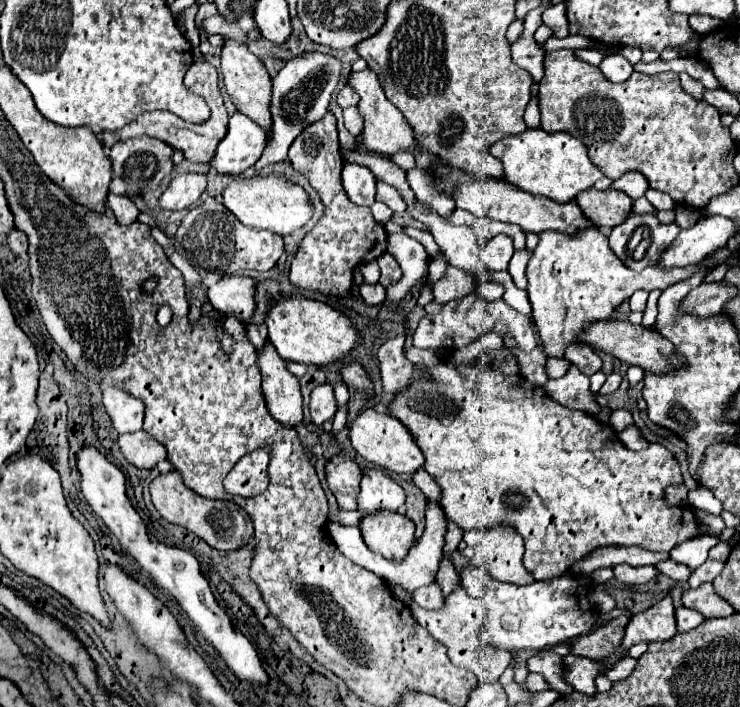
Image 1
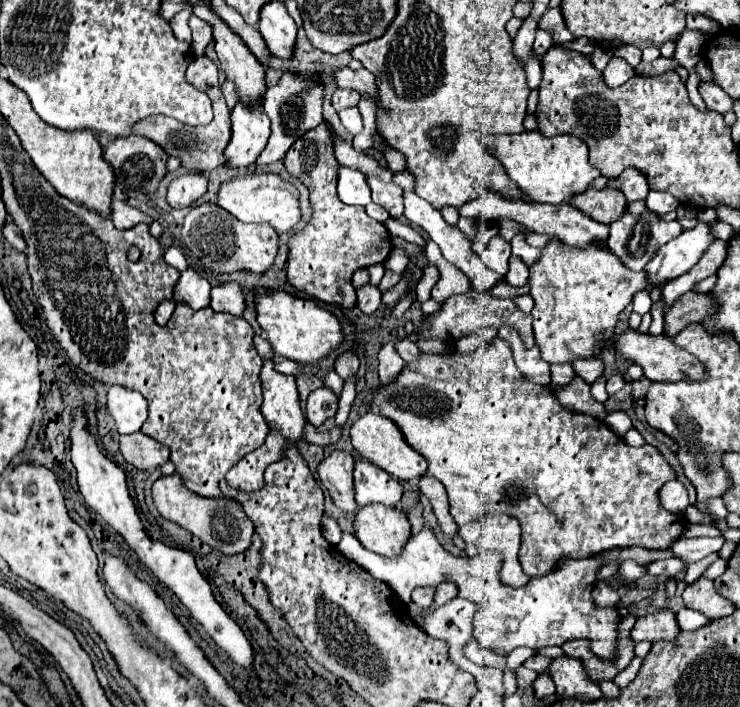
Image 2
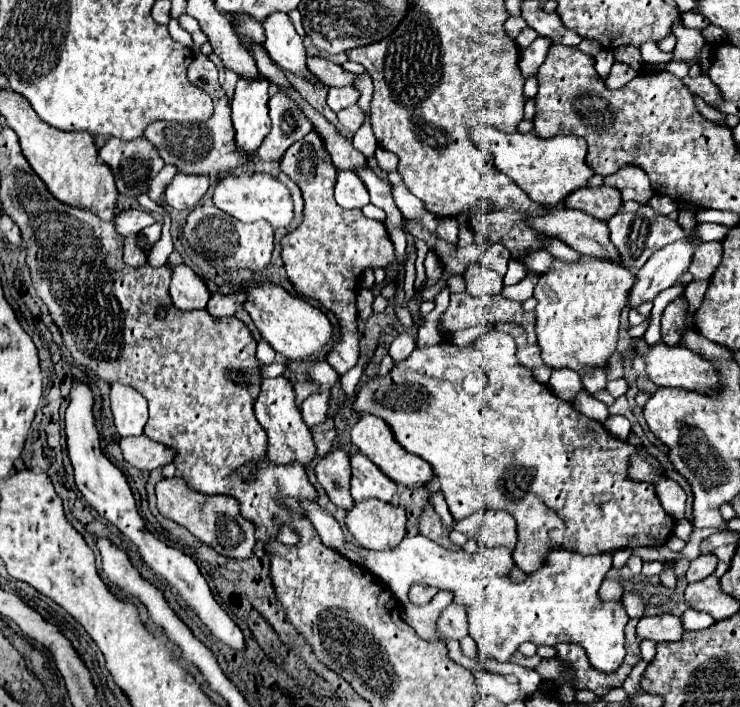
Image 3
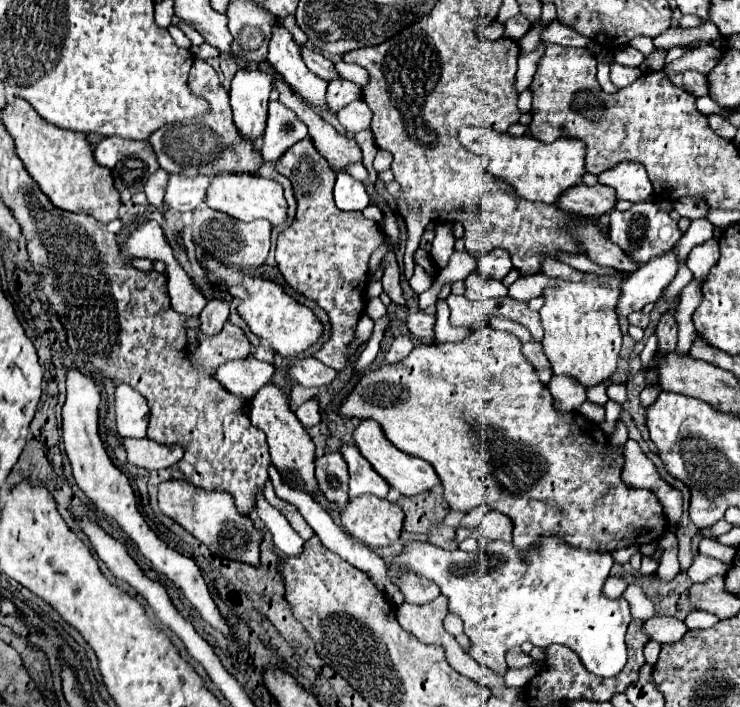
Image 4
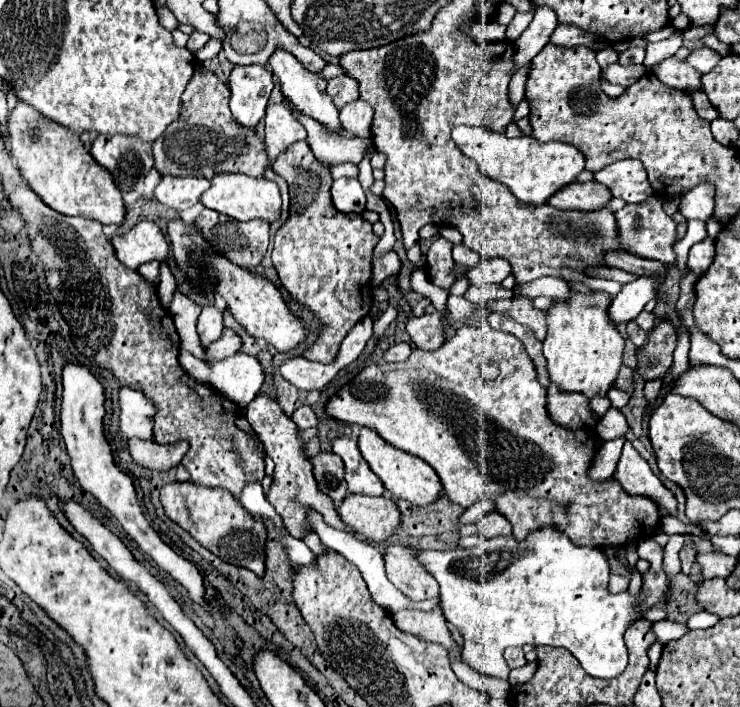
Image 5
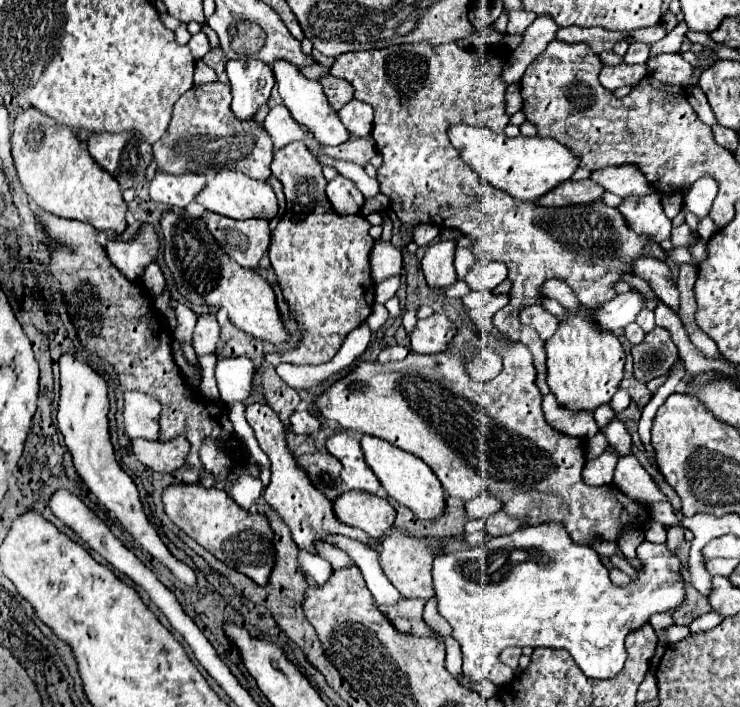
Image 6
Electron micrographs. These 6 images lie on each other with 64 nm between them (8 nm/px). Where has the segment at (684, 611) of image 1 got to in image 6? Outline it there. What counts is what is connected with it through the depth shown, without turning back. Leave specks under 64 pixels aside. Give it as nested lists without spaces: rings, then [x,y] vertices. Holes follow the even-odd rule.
[[[708,612],[700,618],[696,618],[692,624],[690,624],[690,630],[692,632],[708,632],[712,628],[716,628],[720,622],[724,620],[724,616],[720,616],[718,612]]]

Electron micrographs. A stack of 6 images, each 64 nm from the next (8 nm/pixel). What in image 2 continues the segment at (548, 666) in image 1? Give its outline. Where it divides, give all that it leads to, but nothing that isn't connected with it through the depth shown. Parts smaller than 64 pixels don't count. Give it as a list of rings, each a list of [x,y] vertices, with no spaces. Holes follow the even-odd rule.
[[[536,654],[536,656],[528,658],[528,660],[524,662],[524,666],[526,666],[526,668],[530,668],[530,670],[536,670],[536,672],[544,672],[544,670],[548,668],[548,664],[550,664],[550,662],[552,662],[550,658]]]

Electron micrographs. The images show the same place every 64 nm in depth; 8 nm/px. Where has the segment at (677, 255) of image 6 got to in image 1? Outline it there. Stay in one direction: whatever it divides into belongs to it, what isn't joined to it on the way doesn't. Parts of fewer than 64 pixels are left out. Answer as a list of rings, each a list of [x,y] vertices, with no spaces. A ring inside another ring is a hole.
[[[630,214],[622,224],[612,228],[608,240],[610,240],[612,252],[628,268],[640,272],[646,266],[656,264],[656,256],[660,256],[660,252],[664,252],[664,248],[668,248],[668,244],[672,244],[672,240],[678,236],[678,232],[680,232],[680,226],[676,222],[660,224],[654,214]]]

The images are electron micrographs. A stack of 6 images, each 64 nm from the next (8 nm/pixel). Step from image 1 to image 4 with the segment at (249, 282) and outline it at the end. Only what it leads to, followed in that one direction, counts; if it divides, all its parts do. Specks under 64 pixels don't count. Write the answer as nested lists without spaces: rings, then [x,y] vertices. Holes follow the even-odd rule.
[[[210,300],[204,310],[200,312],[200,330],[206,336],[214,336],[222,330],[224,322],[228,320],[230,314],[230,302],[220,302],[220,300]]]

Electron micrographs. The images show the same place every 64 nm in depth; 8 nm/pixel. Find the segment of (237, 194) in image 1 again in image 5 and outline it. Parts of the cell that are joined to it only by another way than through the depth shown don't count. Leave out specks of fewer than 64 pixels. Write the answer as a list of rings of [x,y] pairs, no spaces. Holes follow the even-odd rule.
[[[224,172],[224,174],[216,174],[212,178],[212,186],[202,194],[200,202],[210,208],[216,210],[220,214],[226,214],[234,220],[254,220],[254,218],[262,218],[268,222],[278,220],[280,216],[280,190],[274,182],[266,180],[266,178],[250,178],[244,174],[232,174],[232,172]]]

